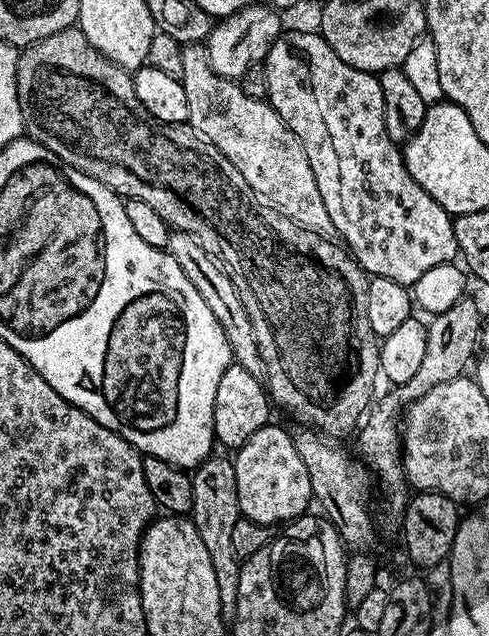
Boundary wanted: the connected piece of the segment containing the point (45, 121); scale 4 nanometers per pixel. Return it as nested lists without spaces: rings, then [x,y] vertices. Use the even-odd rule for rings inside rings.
[[[73,26],[66,30],[58,30],[58,34],[50,34],[50,38],[42,38],[37,44],[30,44],[23,49],[18,58],[17,88],[18,101],[24,119],[24,131],[31,139],[46,146],[46,150],[58,154],[58,158],[62,158],[62,162],[82,170],[82,174],[90,174],[90,178],[102,182],[117,196],[146,202],[146,206],[150,206],[167,222],[169,229],[190,234],[203,246],[206,254],[210,254],[219,262],[225,274],[230,278],[230,282],[234,282],[242,306],[250,318],[252,333],[258,342],[258,354],[262,354],[263,379],[266,381],[266,391],[271,403],[275,407],[277,404],[278,407],[285,408],[297,420],[295,422],[297,425],[314,428],[329,438],[344,438],[340,436],[346,435],[347,432],[355,433],[362,417],[369,411],[374,400],[372,391],[376,388],[376,376],[378,380],[381,375],[381,341],[374,334],[374,329],[370,326],[370,317],[366,314],[366,290],[370,277],[353,260],[352,253],[348,251],[347,247],[341,246],[335,239],[314,234],[314,230],[306,230],[280,212],[275,212],[269,204],[257,198],[256,192],[250,190],[246,178],[242,178],[242,174],[238,174],[238,170],[234,170],[231,162],[209,140],[202,139],[198,133],[192,131],[191,127],[184,124],[163,124],[154,120],[146,110],[146,106],[142,106],[142,102],[138,102],[133,73],[119,68],[114,62],[105,58],[101,52],[94,50],[94,46],[90,46],[90,42],[86,42],[86,34],[82,34],[79,27]]]

